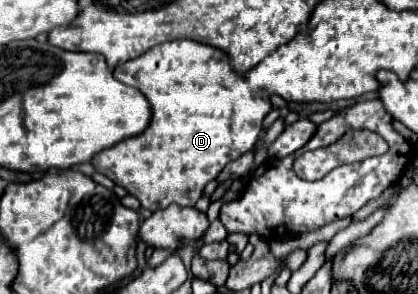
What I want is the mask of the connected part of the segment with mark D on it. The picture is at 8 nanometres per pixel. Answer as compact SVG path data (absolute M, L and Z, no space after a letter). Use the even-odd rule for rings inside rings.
M189 39L161 43L161 47L153 47L145 55L115 67L113 75L117 81L135 87L145 95L151 105L151 121L139 135L127 137L121 143L99 151L91 163L97 173L103 173L129 195L135 195L141 201L141 207L149 211L165 209L171 203L193 207L201 197L203 187L213 181L227 163L253 149L261 133L261 123L271 111L271 103L265 91L253 91L245 79L229 67L225 53L217 51L215 47L205 47L203 43L193 43Z

